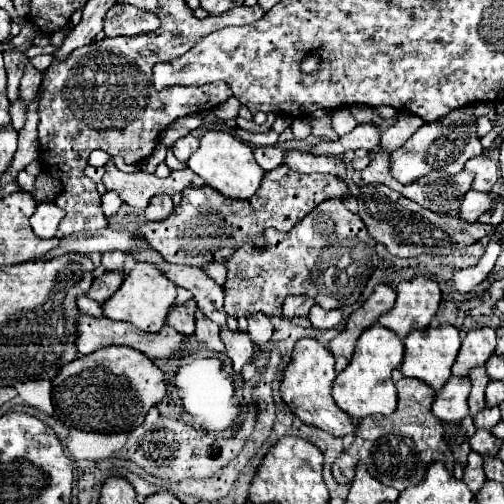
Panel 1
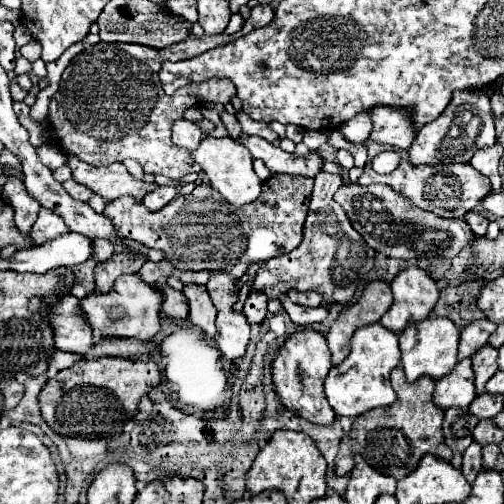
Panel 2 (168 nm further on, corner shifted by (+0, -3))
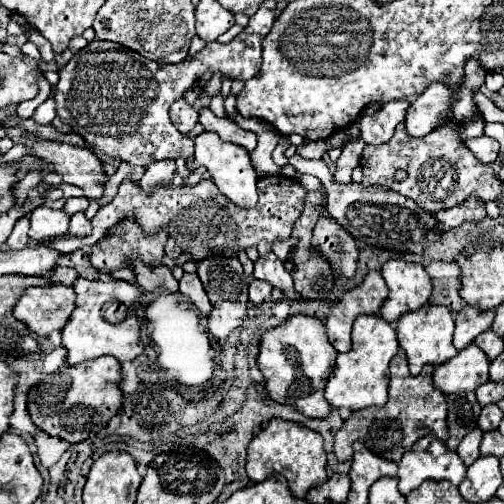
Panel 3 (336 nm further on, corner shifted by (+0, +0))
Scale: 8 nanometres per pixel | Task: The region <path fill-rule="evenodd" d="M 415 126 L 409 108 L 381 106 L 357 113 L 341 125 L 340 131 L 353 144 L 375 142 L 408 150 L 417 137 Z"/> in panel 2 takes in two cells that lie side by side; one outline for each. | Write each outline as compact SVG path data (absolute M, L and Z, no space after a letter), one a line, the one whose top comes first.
M375 107L368 111L374 122L374 132L371 132L368 143L375 142L393 145L399 149L410 149L418 128L412 118L409 108Z
M369 112L357 113L355 117L341 125L340 131L345 135L345 139L353 144L368 143L371 132L374 132L374 122Z

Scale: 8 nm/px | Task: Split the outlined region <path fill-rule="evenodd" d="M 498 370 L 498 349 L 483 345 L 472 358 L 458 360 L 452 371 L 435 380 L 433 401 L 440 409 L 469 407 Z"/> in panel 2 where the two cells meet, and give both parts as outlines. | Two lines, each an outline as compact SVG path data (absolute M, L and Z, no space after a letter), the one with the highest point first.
M489 344L483 345L472 357L475 372L475 388L477 394L485 392L485 384L498 370L498 349Z
M472 358L458 360L452 371L435 380L433 401L443 410L455 406L468 408L478 395L474 383Z

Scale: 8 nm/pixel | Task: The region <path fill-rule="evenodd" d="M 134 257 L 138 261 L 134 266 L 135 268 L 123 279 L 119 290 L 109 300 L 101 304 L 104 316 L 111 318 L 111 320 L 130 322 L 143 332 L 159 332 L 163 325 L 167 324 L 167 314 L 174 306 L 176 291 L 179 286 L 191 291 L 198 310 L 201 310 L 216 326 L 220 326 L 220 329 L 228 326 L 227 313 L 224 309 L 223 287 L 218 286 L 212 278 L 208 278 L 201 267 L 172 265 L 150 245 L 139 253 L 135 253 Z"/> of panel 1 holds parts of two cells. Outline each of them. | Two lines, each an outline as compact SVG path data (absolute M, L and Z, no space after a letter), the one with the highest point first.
M150 245L139 253L135 253L134 257L138 262L149 262L157 265L163 272L167 273L175 285L191 291L198 310L201 310L216 326L220 326L220 329L228 326L227 313L224 309L223 287L218 286L212 278L208 278L201 267L172 265Z
M137 262L134 267L123 279L119 290L101 304L103 314L111 320L130 322L143 332L159 332L167 324L167 314L174 306L178 285L155 264Z

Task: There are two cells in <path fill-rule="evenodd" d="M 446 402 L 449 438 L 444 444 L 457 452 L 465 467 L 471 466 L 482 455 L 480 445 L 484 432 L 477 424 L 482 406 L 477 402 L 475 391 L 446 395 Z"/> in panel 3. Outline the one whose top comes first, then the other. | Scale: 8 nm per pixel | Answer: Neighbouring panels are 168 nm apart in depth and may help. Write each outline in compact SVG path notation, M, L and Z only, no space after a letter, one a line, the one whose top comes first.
M475 391L446 395L446 402L449 438L444 444L450 450L457 451L461 440L478 428L477 418L479 418L482 406L477 402Z
M475 428L461 440L459 447L457 447L457 455L463 460L465 467L474 464L477 458L482 455L480 454L480 445L483 434L484 432L480 428Z

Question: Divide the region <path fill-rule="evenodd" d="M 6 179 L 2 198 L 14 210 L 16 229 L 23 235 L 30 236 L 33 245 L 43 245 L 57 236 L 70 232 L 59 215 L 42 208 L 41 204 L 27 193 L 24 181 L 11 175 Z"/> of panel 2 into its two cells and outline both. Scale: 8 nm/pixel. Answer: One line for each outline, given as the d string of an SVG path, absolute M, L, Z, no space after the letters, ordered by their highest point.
M11 175L7 176L6 179L7 182L2 189L2 198L14 210L16 229L23 235L28 236L42 206L27 193L24 181L20 181L19 178Z
M40 208L28 236L32 239L32 244L38 246L69 232L67 224L59 215L52 213L49 209Z

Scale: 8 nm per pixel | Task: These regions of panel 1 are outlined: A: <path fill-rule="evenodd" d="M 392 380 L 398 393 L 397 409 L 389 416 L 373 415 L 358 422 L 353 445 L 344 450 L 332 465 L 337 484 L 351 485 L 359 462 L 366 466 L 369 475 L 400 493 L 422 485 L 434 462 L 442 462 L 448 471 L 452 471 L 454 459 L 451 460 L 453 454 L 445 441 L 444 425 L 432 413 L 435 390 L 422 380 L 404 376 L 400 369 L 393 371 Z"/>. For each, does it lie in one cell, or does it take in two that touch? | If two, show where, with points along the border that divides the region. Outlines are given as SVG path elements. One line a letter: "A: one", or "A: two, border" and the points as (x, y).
A: one

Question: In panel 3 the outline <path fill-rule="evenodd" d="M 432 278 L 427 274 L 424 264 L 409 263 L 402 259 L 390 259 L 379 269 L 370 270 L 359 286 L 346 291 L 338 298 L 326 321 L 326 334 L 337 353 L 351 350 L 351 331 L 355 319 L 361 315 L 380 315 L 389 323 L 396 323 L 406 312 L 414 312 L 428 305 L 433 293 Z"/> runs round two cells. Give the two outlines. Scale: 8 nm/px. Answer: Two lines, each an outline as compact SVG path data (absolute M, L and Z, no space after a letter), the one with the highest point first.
M390 259L380 266L379 271L389 288L387 300L378 312L383 320L395 324L406 312L414 312L428 305L433 293L433 280L424 264Z
M371 269L359 286L339 296L324 321L328 340L337 353L351 350L355 319L361 315L378 315L388 295L389 288L381 271Z

